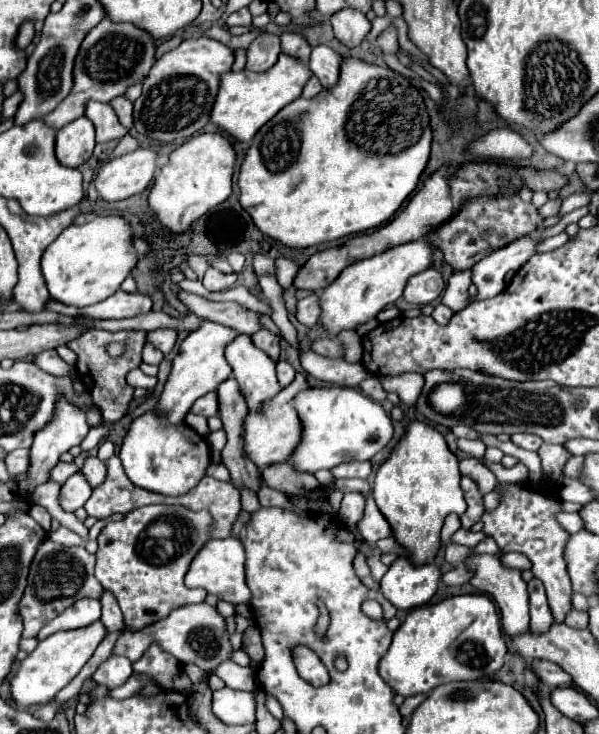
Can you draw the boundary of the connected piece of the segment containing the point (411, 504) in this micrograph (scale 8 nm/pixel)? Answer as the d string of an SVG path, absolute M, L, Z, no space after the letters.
M422 421L410 423L406 435L378 467L374 477L374 501L392 529L392 537L408 551L410 563L426 563L440 549L440 531L446 515L462 515L466 501L460 489L460 471L444 437Z

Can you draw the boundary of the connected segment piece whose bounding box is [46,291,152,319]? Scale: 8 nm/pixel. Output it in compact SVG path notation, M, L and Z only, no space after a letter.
M116 291L108 299L90 307L66 307L64 303L58 303L56 299L48 299L46 309L66 313L66 315L86 315L96 319L124 319L124 317L136 317L136 315L152 311L152 299L140 293Z

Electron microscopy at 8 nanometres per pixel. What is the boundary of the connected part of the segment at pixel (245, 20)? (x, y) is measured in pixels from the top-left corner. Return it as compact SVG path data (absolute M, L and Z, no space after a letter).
M244 7L244 9L240 9L240 11L232 13L232 15L228 15L226 25L228 25L228 27L232 27L232 25L244 25L244 27L250 27L250 25L252 25L252 15L250 15L250 11Z

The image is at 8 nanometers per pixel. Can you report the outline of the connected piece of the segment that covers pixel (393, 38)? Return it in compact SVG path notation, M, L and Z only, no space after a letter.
M388 27L376 41L376 45L384 51L384 53L398 53L398 35L396 35L396 27Z

